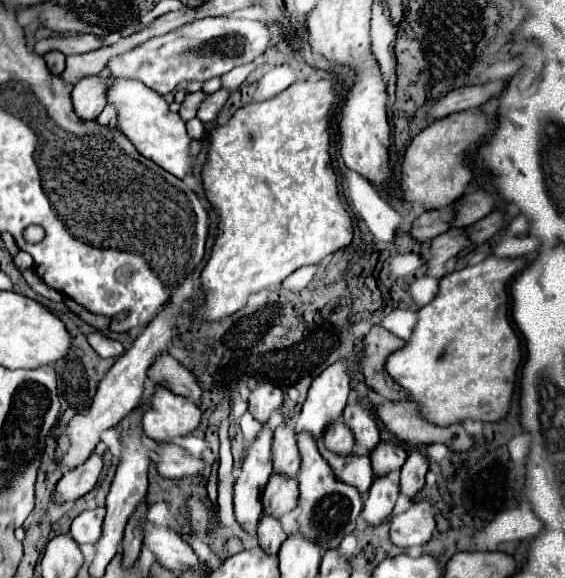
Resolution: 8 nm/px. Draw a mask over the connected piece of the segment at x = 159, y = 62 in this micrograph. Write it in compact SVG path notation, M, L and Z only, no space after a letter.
M203 18L199 22L189 22L173 32L163 36L155 36L141 46L123 52L107 62L107 70L111 76L121 78L137 78L151 90L161 96L173 92L183 82L205 82L215 76L227 74L231 68L253 62L261 56L271 40L271 32L267 26L247 20L247 18Z

